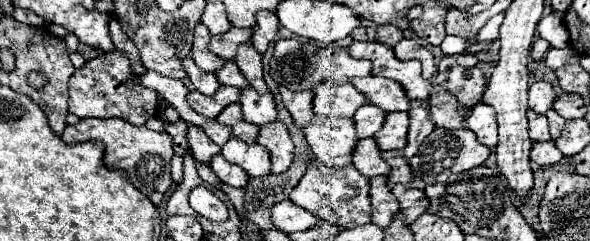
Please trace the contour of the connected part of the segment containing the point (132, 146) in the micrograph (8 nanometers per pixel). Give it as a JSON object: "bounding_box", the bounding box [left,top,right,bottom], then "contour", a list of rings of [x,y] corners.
{"bounding_box":[63,118,173,196],"contour":[[[85,118],[75,126],[67,126],[63,130],[63,142],[77,144],[87,140],[101,140],[105,144],[105,166],[111,170],[125,170],[133,182],[133,186],[145,196],[153,192],[167,192],[171,188],[171,158],[173,158],[173,142],[167,132],[153,132],[147,126],[133,126],[123,118]]]}

